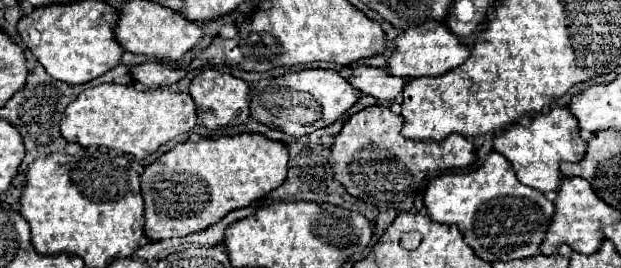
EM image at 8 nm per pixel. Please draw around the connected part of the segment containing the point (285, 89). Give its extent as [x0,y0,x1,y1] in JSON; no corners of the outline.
[251,68,361,136]

